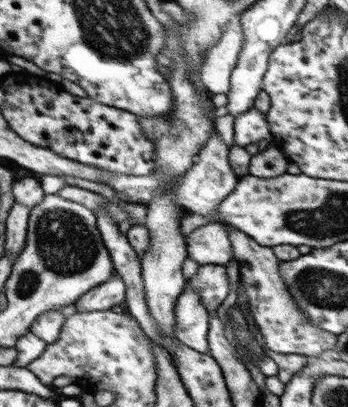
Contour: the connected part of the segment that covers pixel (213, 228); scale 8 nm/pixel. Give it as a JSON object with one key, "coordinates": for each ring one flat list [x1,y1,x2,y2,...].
{"coordinates":[[210,222,210,225,192,231,185,239,187,257,200,264,227,263,234,257,232,242,228,230,220,222]]}

